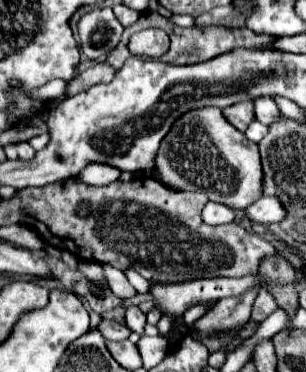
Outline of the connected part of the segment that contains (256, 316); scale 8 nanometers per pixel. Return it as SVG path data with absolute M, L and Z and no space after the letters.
M259 292L255 304L253 304L253 314L251 320L255 322L263 322L271 312L275 311L277 304L273 304L273 296L269 296L269 292Z

